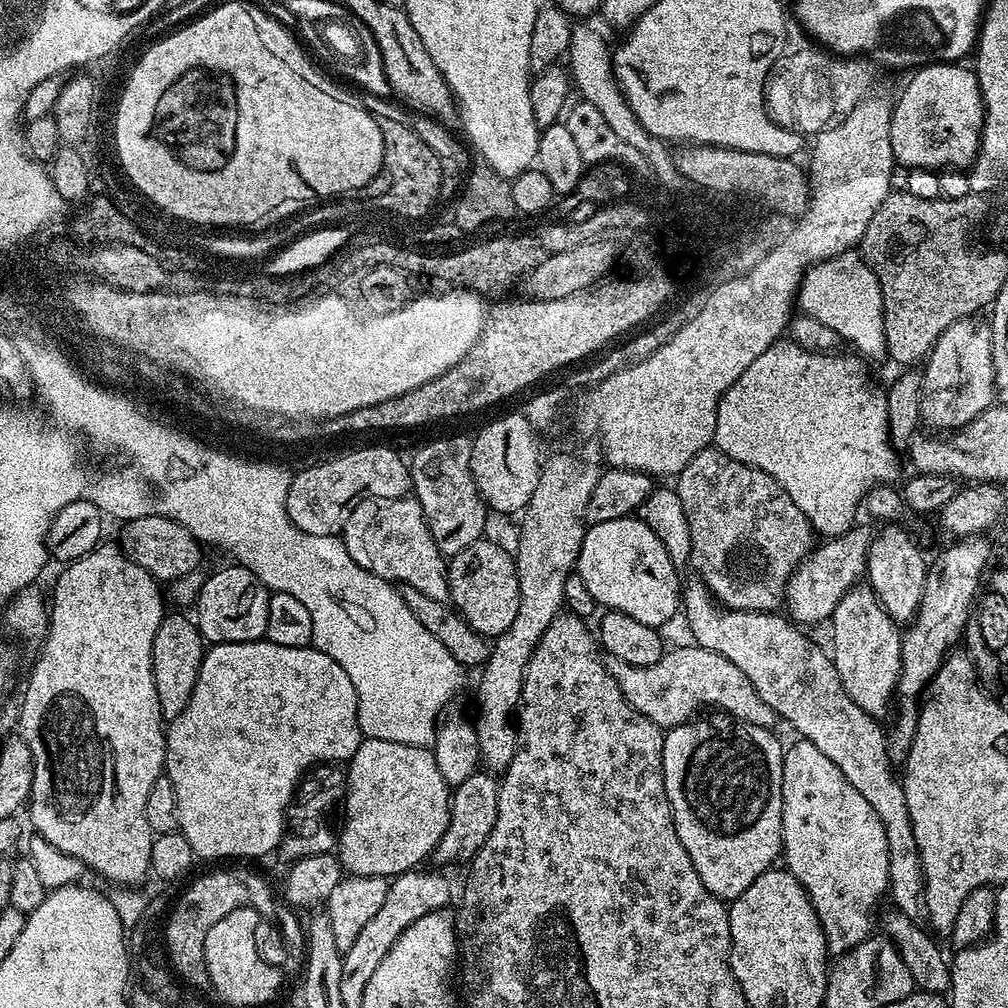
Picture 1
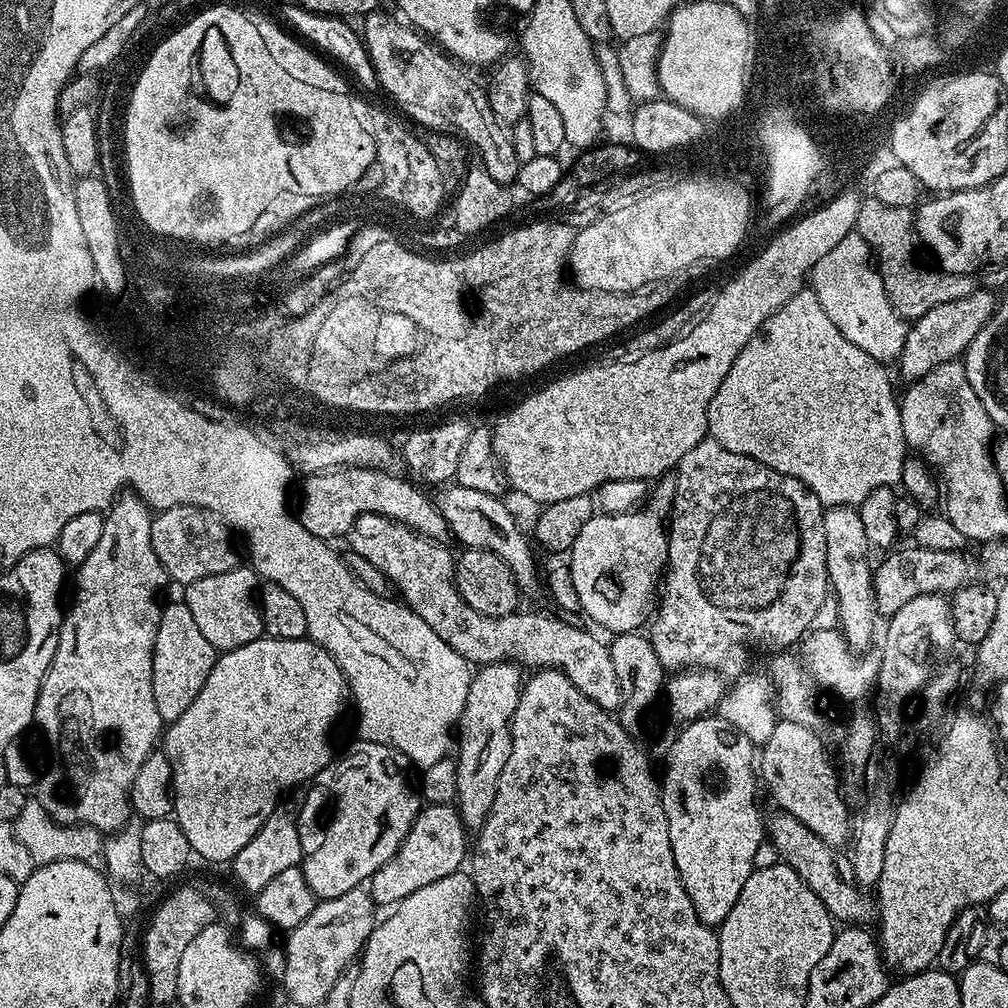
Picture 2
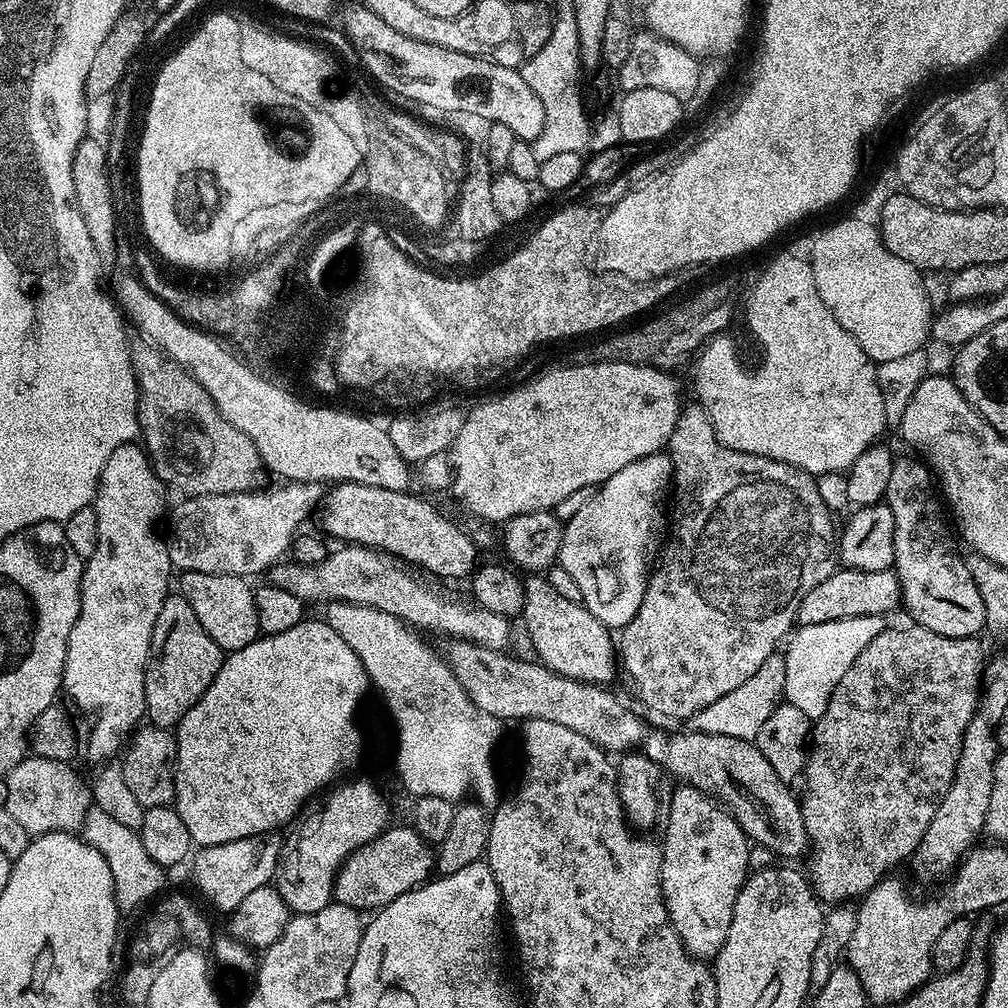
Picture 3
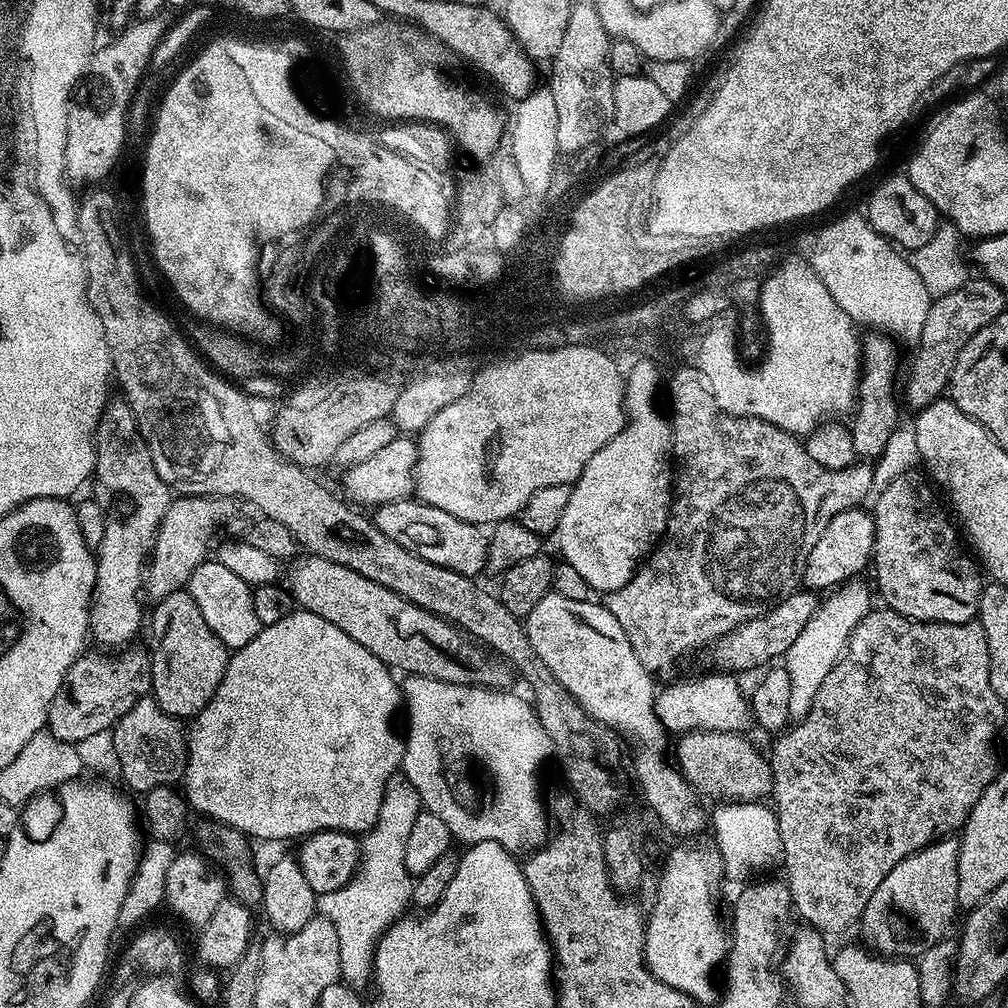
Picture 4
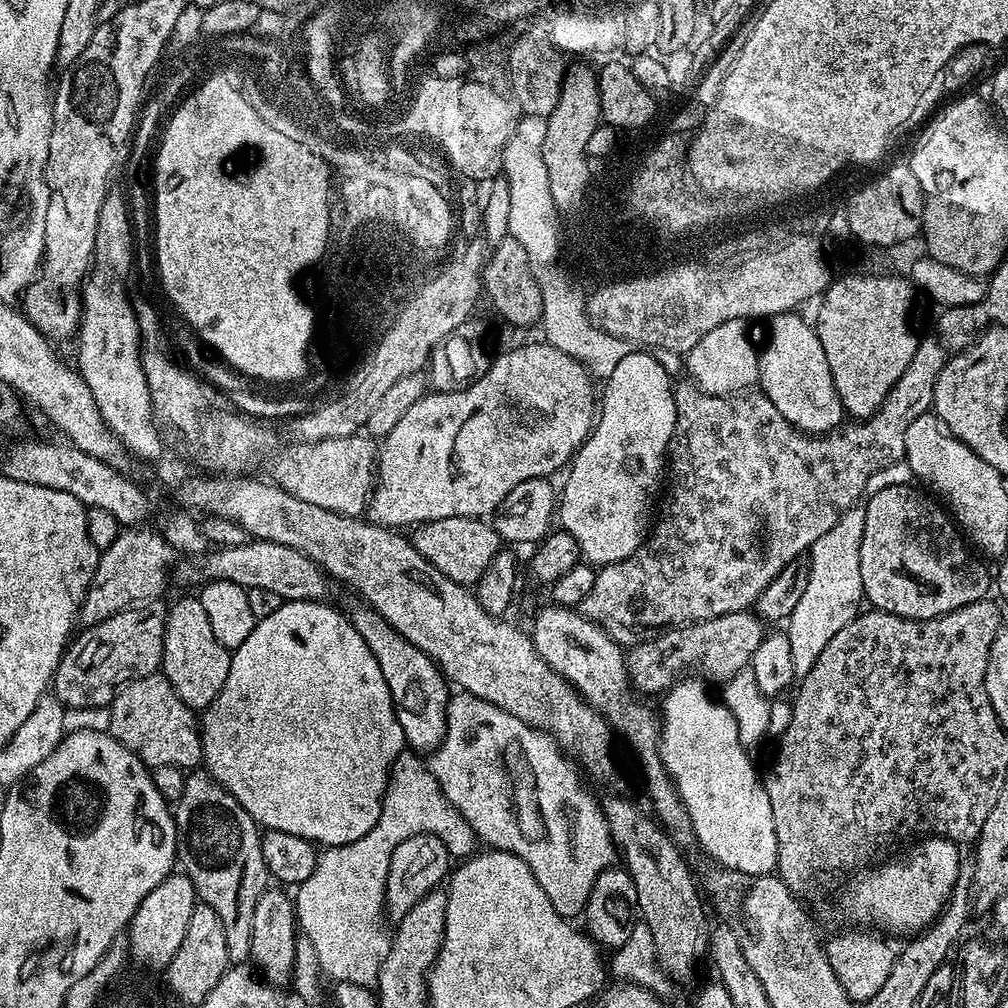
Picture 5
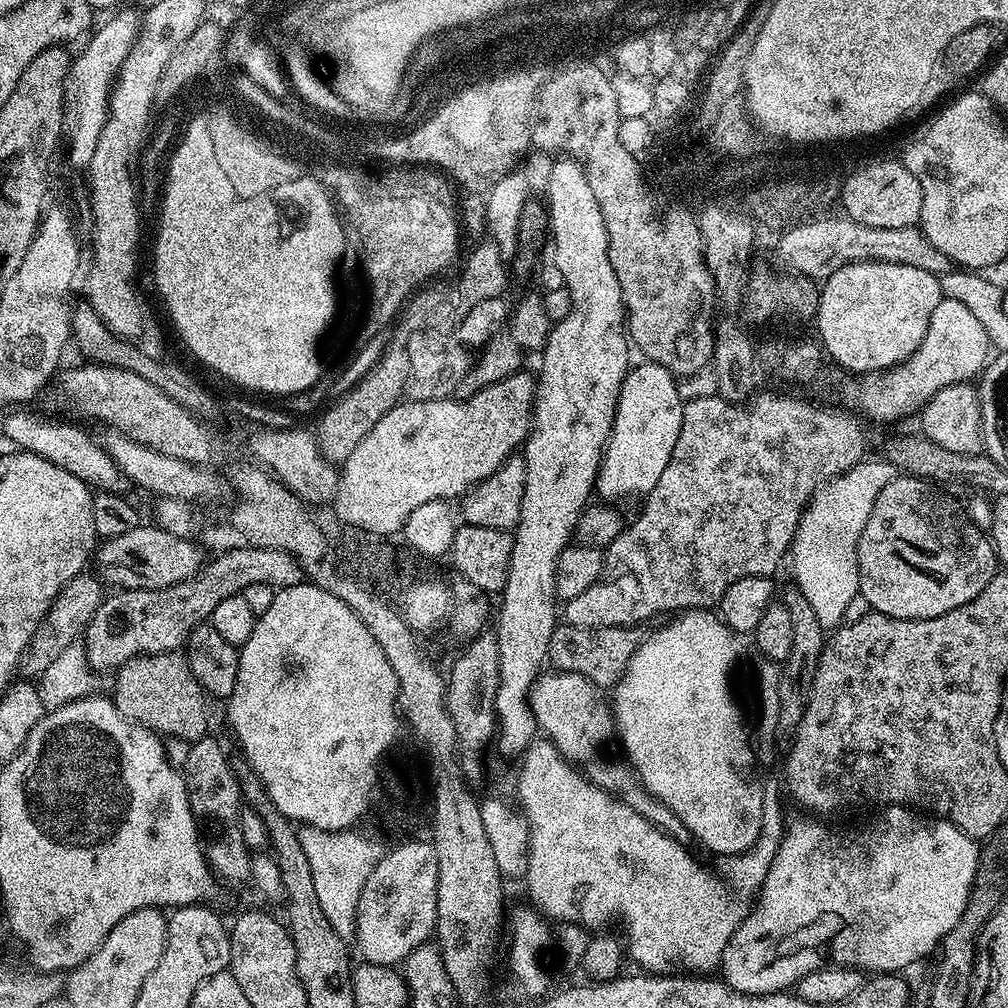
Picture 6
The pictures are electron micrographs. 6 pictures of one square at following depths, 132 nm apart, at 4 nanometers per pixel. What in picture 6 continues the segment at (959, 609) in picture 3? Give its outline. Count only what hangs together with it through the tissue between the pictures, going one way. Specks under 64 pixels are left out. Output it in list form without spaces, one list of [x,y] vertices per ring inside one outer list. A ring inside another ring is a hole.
[[[900,474],[878,494],[874,510],[870,510],[870,518],[866,518],[866,530],[862,530],[862,538],[858,538],[859,595],[866,598],[871,611],[903,620],[938,618],[938,614],[946,614],[946,610],[978,598],[996,577],[998,559],[989,533],[973,522],[963,503],[959,504],[943,490],[927,480]]]

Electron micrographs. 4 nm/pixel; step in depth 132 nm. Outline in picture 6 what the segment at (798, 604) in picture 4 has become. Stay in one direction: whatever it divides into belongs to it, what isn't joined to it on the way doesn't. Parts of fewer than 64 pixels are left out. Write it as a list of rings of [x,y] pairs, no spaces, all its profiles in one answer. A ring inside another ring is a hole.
[[[561,623],[550,638],[547,663],[552,664],[551,667],[555,671],[573,672],[579,676],[585,676],[597,688],[611,690],[624,677],[626,666],[630,658],[634,658],[645,635],[645,629],[640,626],[579,628]]]

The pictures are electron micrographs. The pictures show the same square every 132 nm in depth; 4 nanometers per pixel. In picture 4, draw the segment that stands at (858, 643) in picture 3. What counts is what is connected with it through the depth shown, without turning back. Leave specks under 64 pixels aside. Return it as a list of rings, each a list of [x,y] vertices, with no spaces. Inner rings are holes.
[[[860,578],[845,580],[835,590],[829,591],[825,595],[828,597],[825,600],[823,597],[816,613],[810,618],[810,622],[806,622],[806,628],[802,630],[802,634],[798,634],[794,646],[790,646],[786,653],[786,667],[790,674],[790,717],[793,721],[804,720],[806,714],[810,714],[814,697],[818,694],[818,686],[826,682],[826,674],[834,670],[834,666],[844,655],[854,626],[858,626],[858,622],[862,622],[862,618],[866,618],[866,614],[874,607],[872,596],[862,581]]]

